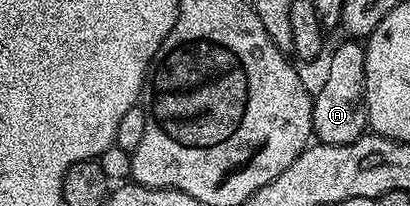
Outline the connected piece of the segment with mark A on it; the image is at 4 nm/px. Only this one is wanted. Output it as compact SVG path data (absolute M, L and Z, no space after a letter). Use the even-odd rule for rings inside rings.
M345 40L333 50L321 87L313 94L313 133L323 146L351 144L367 130L365 109L365 47L360 41Z

